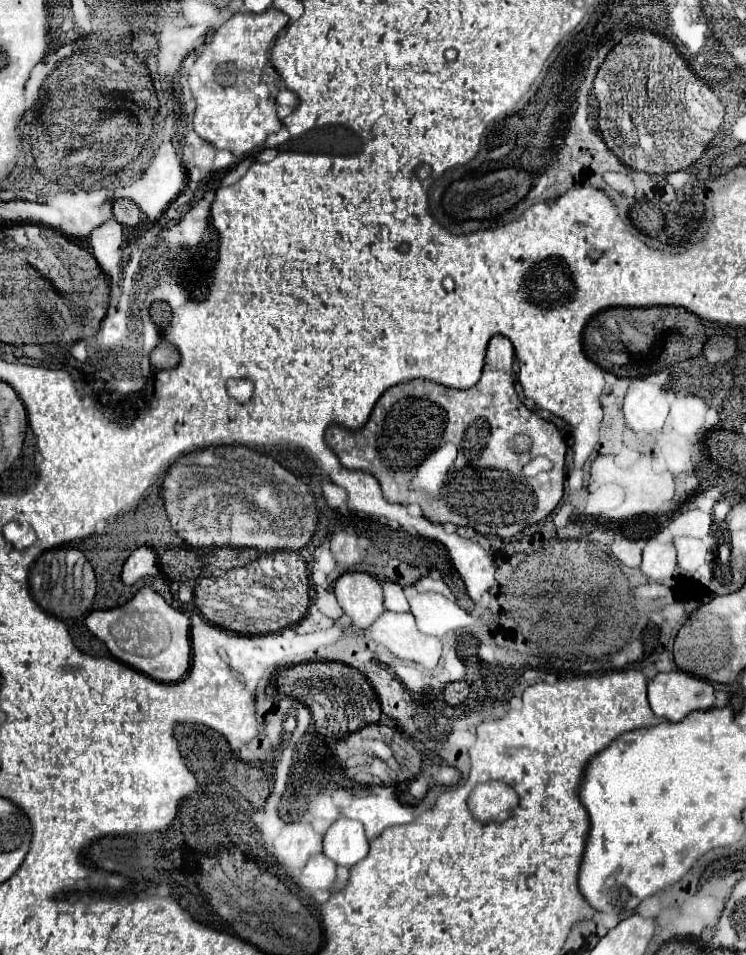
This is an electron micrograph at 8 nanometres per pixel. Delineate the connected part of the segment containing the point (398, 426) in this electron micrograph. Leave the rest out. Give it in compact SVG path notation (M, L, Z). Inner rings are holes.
M495 334L487 348L483 376L473 388L455 390L423 378L391 386L381 394L363 428L349 430L329 426L325 440L345 468L373 474L381 484L385 500L393 504L407 504L415 468L433 450L443 442L455 444L459 448L459 458L435 502L425 508L427 518L441 524L453 522L471 526L489 536L509 538L543 520L559 504L563 496L563 464L567 452L565 440L555 424L543 420L521 402L513 386L513 362L513 344L505 336ZM519 434L531 440L527 452L517 452L513 448L513 438ZM539 454L551 454L553 468L551 472L527 478L523 468Z

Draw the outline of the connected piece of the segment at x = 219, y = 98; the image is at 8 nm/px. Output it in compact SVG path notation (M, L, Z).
M265 10L263 14L253 14L253 12L237 12L233 14L217 32L213 34L211 44L203 50L203 54L197 58L189 72L189 88L191 94L197 102L195 108L195 118L193 126L195 132L205 138L209 144L213 144L219 150L229 150L237 158L249 154L253 148L261 148L267 140L267 136L279 132L283 128L281 120L277 118L277 104L273 92L273 76L265 72L269 66L269 44L273 38L287 26L289 18L287 14L279 10Z

